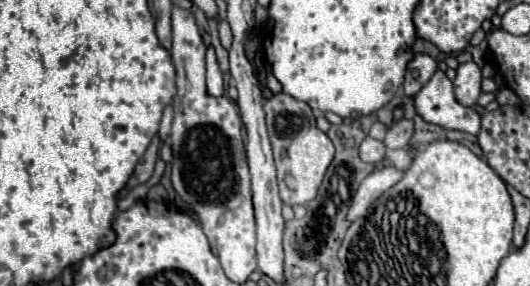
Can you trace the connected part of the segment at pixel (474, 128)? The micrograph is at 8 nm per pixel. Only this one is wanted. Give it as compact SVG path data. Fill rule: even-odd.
M436 70L430 82L414 96L414 104L416 112L426 122L474 136L480 132L480 114L476 112L476 108L462 106L456 100L452 82L442 70Z

